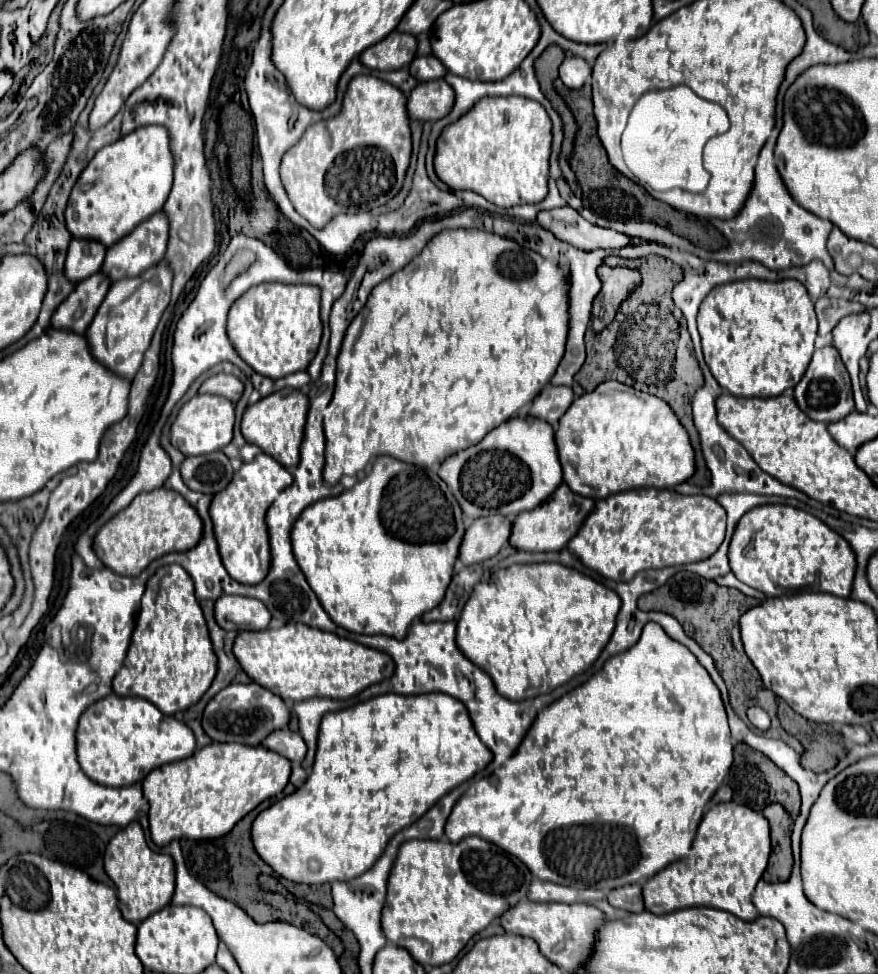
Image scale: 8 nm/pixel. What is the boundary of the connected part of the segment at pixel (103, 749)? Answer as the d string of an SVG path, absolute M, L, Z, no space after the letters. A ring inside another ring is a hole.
M110 694L92 704L80 718L78 762L88 778L104 786L132 786L142 782L154 768L184 760L194 754L194 732L180 720L162 714L144 698L122 698Z

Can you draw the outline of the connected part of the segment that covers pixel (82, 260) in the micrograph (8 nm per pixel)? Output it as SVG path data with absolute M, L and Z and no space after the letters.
M72 240L68 256L66 256L64 272L72 282L80 282L102 268L104 256L106 256L106 246L98 246L98 242Z

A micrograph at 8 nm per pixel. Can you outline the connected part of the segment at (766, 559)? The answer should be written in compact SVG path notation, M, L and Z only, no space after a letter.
M766 504L746 512L736 526L728 556L736 578L766 596L804 590L828 592L840 598L852 594L856 574L852 546L816 516L786 504Z

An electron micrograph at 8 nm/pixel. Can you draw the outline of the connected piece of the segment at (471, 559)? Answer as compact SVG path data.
M490 516L478 518L468 526L462 546L460 546L460 560L468 564L484 562L500 552L502 546L508 544L512 534L512 520L506 516Z

